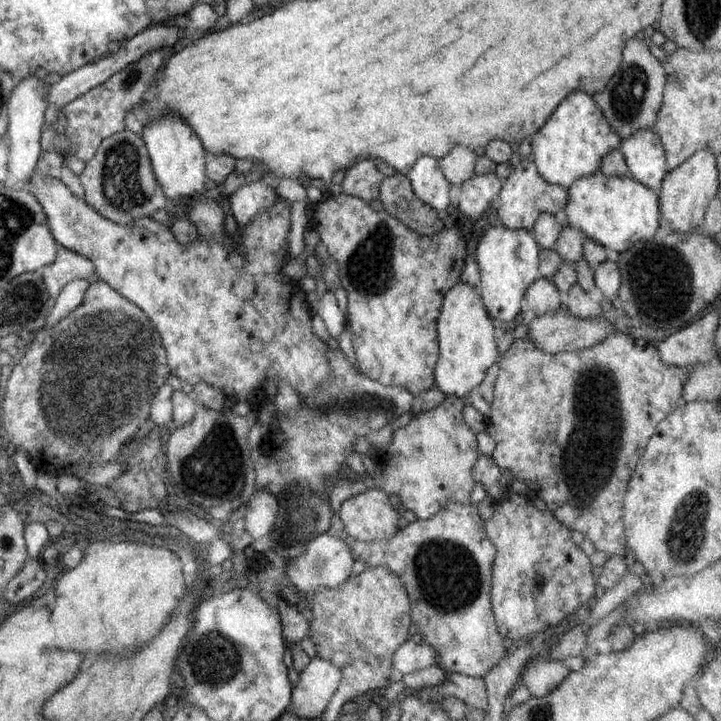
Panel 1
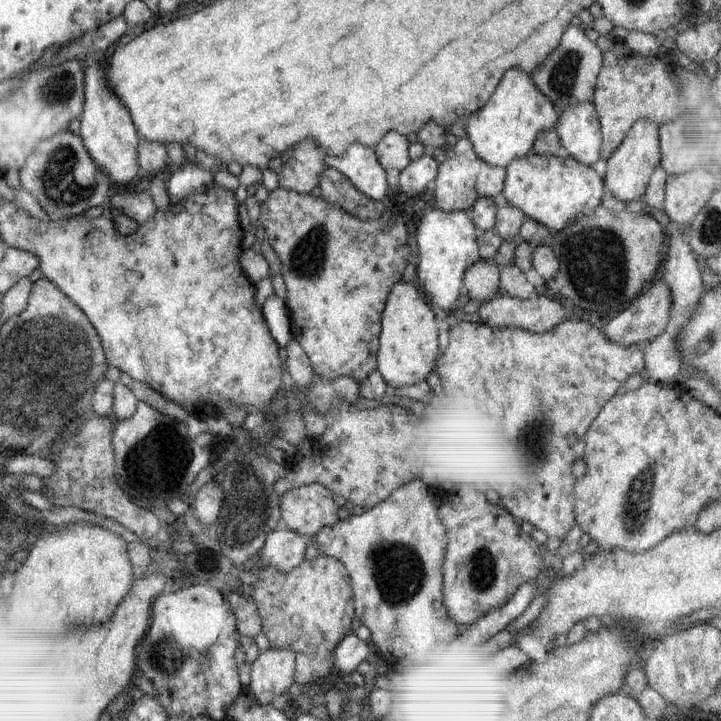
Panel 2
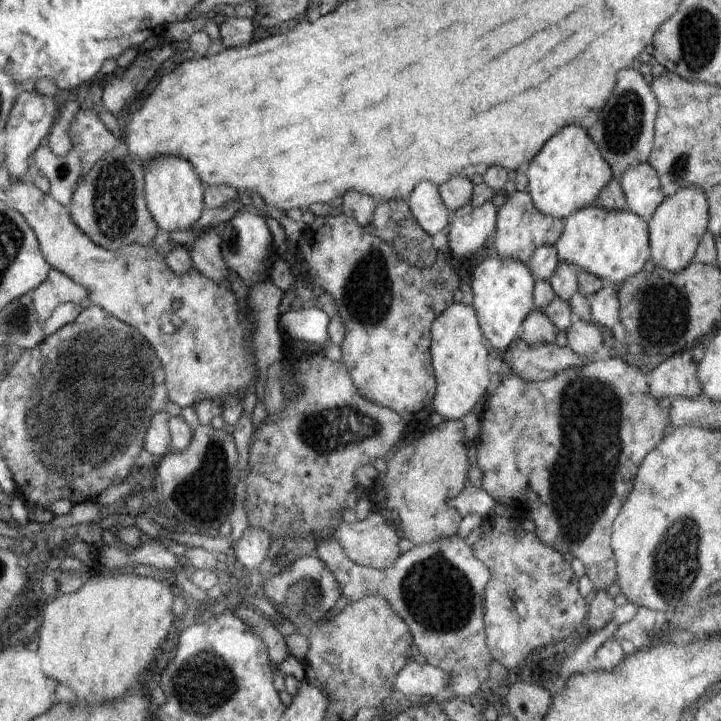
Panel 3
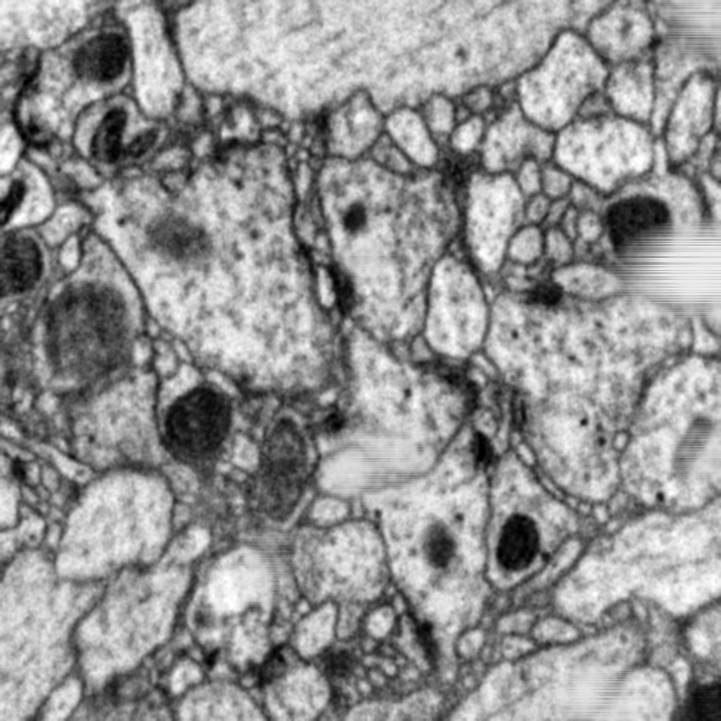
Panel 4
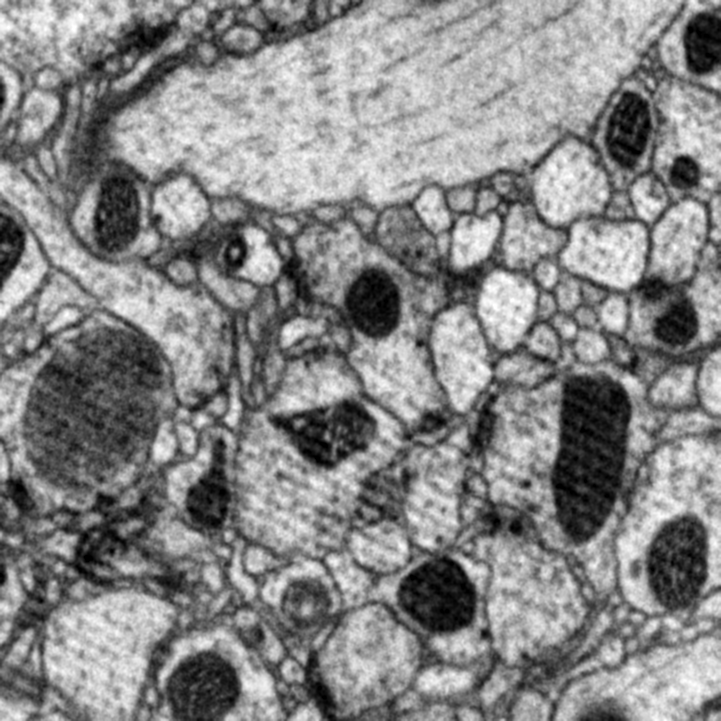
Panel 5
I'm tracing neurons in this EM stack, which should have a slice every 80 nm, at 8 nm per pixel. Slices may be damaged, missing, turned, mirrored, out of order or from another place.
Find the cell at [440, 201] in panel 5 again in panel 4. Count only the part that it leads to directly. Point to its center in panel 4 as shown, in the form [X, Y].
[406, 128]

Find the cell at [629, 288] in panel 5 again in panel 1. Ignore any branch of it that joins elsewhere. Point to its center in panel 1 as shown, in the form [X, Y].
[621, 214]

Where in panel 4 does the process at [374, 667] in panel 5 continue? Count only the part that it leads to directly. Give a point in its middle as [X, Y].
[349, 565]

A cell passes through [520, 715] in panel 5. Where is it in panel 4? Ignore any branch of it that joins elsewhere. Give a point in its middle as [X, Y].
[547, 631]

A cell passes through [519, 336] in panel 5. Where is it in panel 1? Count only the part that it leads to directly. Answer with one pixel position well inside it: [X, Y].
[509, 259]

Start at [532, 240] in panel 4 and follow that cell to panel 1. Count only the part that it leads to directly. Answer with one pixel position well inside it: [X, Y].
[543, 298]

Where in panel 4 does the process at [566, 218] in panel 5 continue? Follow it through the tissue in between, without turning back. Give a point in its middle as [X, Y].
[551, 96]

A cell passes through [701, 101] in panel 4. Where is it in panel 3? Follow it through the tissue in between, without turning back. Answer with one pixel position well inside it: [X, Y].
[682, 219]

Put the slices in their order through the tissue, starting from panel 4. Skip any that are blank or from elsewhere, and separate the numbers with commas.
4, 2, 1, 3, 5

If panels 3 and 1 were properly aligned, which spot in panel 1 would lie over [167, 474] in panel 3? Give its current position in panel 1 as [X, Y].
[178, 455]

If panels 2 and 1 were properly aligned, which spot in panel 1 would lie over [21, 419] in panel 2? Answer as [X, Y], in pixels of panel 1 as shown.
[73, 415]

